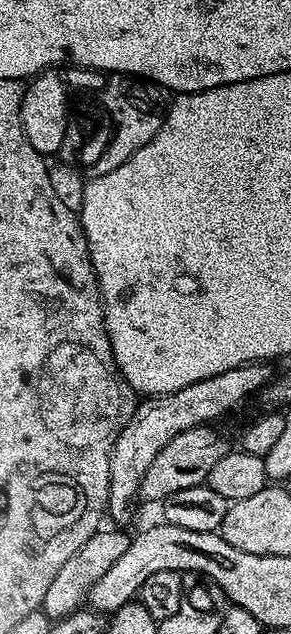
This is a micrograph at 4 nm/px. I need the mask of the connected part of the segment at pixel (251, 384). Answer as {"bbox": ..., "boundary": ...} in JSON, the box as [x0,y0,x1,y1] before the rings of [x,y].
{"bbox":[108,362,271,524],"boundary":[[[250,362],[248,365],[238,366],[236,369],[229,369],[222,372],[219,376],[210,376],[206,380],[196,381],[194,384],[188,384],[188,388],[180,388],[171,394],[159,394],[157,396],[147,397],[139,401],[134,408],[134,415],[128,420],[126,427],[120,432],[120,436],[114,445],[114,451],[110,457],[110,500],[108,503],[109,517],[114,517],[118,524],[126,524],[130,518],[130,509],[133,508],[133,498],[139,497],[142,481],[146,475],[146,469],[156,460],[156,452],[168,444],[180,432],[188,428],[196,428],[207,424],[217,423],[217,418],[222,418],[229,412],[233,406],[238,406],[245,400],[249,394],[257,395],[261,387],[271,381],[271,365],[264,362]]]}

